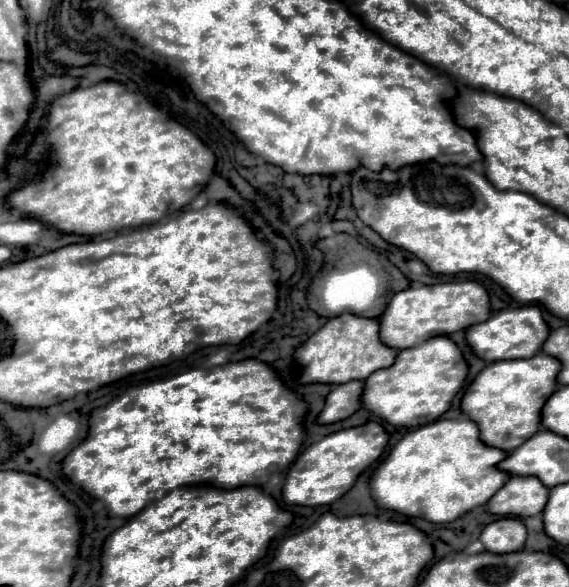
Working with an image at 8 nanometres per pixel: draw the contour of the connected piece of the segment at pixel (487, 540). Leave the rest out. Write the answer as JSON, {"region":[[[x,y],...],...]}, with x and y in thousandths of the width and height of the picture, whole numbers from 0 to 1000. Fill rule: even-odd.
{"region":[[[877,882],[856,893],[845,906],[845,923],[856,940],[895,944],[919,934],[926,920],[926,899],[912,882]]]}

